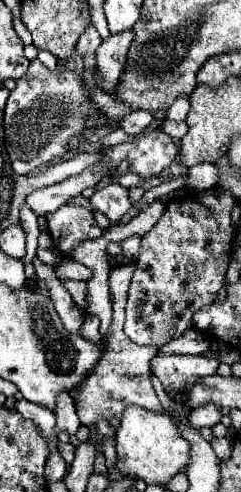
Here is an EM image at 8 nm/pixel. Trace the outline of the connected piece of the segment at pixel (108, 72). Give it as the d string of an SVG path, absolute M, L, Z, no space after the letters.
M133 31L111 35L109 39L105 39L99 45L99 49L95 53L95 69L101 75L99 85L105 93L115 91L119 75L125 67L125 57L127 57L127 49L129 49L131 41L133 41Z

